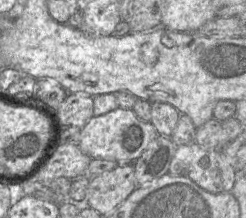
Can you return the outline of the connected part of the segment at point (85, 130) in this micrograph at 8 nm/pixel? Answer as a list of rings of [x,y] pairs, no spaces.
[[[116,108],[106,114],[93,116],[83,126],[80,141],[81,150],[91,158],[112,160],[117,164],[133,163],[158,135],[151,122],[138,118],[132,109]]]

